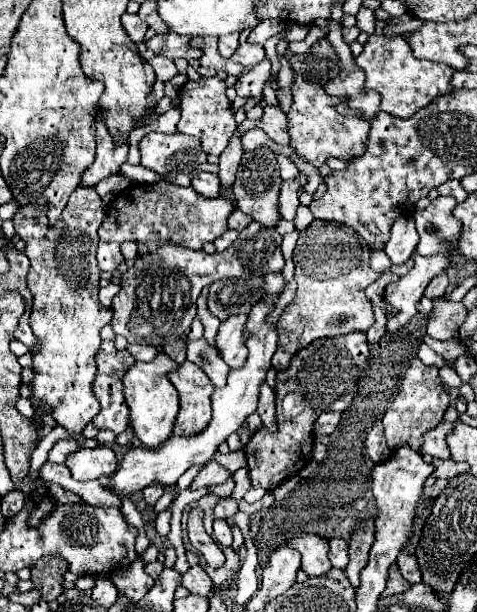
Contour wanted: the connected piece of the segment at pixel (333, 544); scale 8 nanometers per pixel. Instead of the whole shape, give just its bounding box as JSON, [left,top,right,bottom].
[328,538,348,568]

